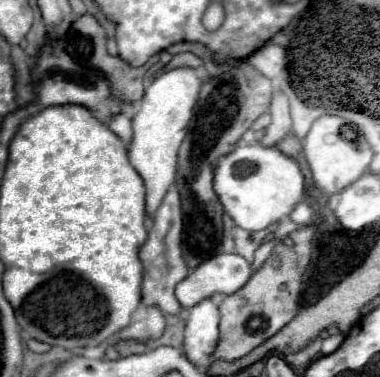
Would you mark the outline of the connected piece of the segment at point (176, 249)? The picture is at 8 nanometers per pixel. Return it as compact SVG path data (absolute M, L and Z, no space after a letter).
M170 190L160 208L156 210L154 224L148 232L146 244L140 248L140 260L144 264L144 280L142 280L142 304L158 306L166 314L180 314L182 306L174 296L174 288L188 276L188 268L182 262L180 250L180 232L182 232L182 208L178 190Z

